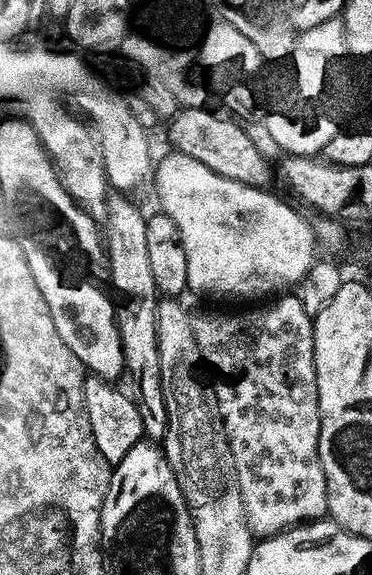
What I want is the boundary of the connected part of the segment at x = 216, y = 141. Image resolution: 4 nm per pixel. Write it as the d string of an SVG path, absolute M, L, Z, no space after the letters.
M186 108L172 120L169 137L178 154L195 159L195 163L203 163L215 175L252 189L268 190L269 184L275 181L275 169L269 166L267 158L261 154L261 149L236 125L236 120L228 116L216 117L209 113L208 108Z

